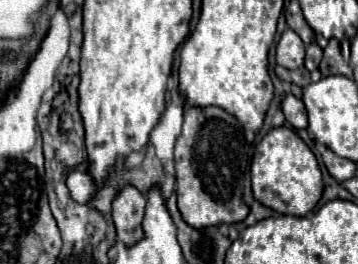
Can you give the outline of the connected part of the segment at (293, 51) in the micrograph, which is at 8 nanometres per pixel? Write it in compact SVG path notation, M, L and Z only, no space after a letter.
M287 28L277 42L277 64L293 70L303 66L303 58L305 58L303 40L291 28Z

